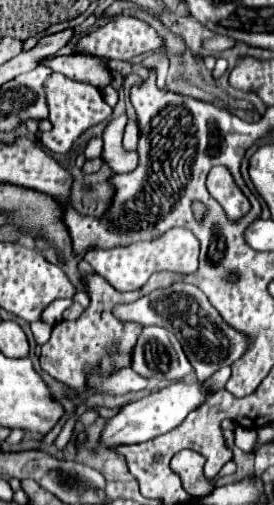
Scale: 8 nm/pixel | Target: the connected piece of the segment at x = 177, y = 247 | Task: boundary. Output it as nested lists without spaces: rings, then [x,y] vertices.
[[[172,228],[150,242],[134,242],[128,246],[118,246],[118,248],[108,248],[108,250],[92,248],[86,252],[84,258],[96,270],[96,274],[104,276],[114,288],[140,290],[146,284],[146,280],[154,272],[160,272],[160,270],[170,270],[170,272],[180,272],[180,274],[196,272],[198,252],[200,252],[200,244],[190,230]]]

